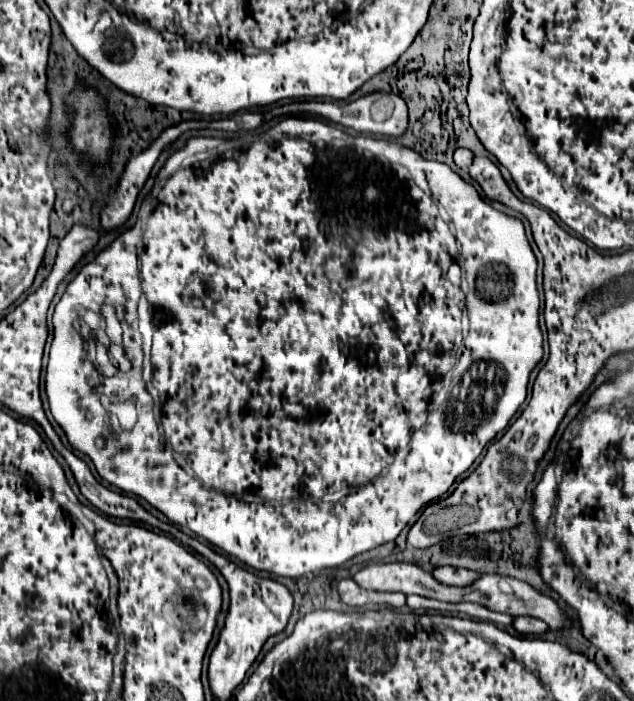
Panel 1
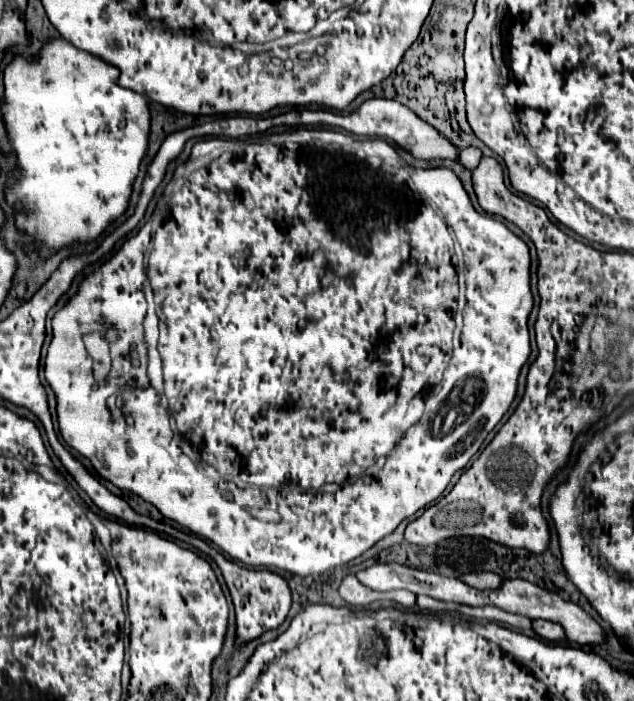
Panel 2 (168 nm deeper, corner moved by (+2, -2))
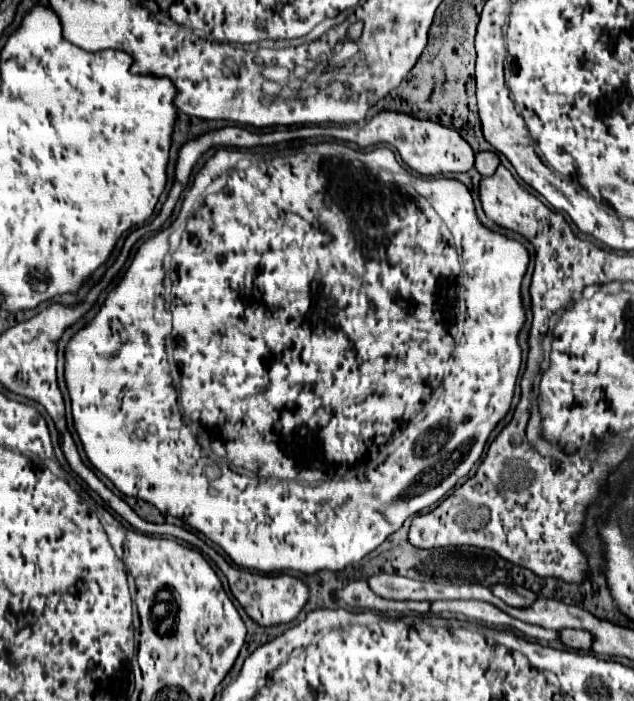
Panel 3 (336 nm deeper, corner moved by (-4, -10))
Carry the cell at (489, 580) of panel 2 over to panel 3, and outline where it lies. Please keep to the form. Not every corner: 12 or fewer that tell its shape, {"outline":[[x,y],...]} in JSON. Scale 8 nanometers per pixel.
{"outline":[[498,584],[490,588],[508,606],[528,608],[536,594],[522,586]]}

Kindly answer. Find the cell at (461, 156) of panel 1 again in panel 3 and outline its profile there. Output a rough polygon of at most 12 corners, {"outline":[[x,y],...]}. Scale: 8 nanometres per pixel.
{"outline":[[478,152],[474,166],[492,176],[500,166],[496,152]]}

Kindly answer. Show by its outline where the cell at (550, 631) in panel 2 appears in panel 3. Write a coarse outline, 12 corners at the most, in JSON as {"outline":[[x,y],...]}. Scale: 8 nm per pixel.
{"outline":[[562,630],[560,640],[574,650],[588,652],[592,634],[586,630]]}

